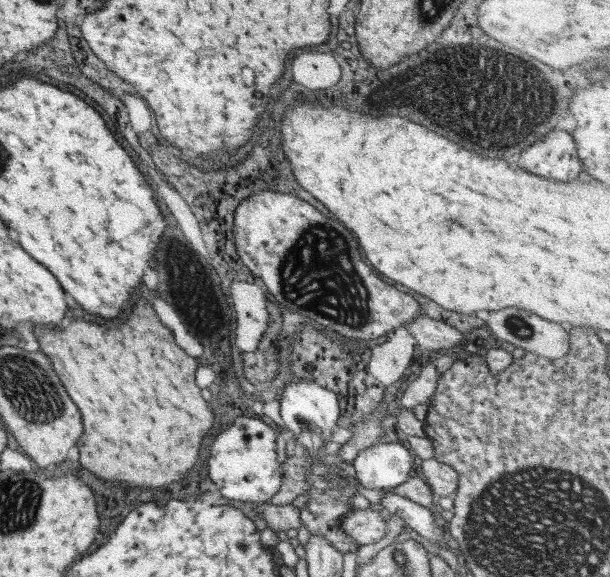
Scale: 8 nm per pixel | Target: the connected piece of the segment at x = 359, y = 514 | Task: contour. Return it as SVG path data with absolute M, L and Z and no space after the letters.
M351 509L341 519L339 528L344 530L358 545L368 545L382 539L386 532L384 520L376 510Z

